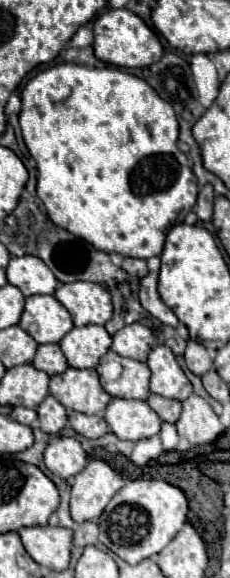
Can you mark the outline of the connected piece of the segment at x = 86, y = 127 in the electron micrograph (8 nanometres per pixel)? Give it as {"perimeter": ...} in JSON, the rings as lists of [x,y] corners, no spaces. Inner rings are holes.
{"perimeter":[[[65,62],[65,64],[57,64],[53,68],[41,70],[21,90],[19,124],[21,124],[21,132],[23,132],[23,140],[27,144],[27,150],[37,162],[37,196],[45,204],[47,216],[59,228],[65,228],[67,232],[83,238],[85,242],[89,242],[97,250],[119,252],[121,256],[145,258],[145,260],[151,258],[151,256],[159,256],[161,250],[163,250],[165,236],[167,236],[165,230],[179,224],[197,200],[197,178],[195,178],[191,166],[187,166],[187,156],[177,148],[179,124],[177,124],[177,116],[175,116],[171,104],[161,100],[157,96],[157,92],[153,92],[153,88],[145,80],[133,76],[132,73],[122,68],[116,66],[95,68],[84,64],[67,64]]]}

